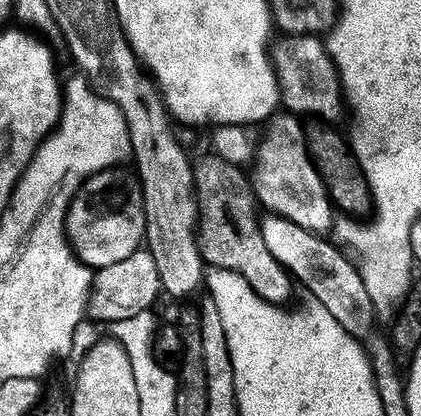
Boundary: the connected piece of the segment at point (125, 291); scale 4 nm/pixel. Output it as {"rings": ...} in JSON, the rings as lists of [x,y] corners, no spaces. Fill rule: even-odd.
{"rings":[[[146,248],[136,250],[126,260],[118,260],[118,264],[106,264],[92,275],[92,287],[88,289],[86,314],[96,322],[111,324],[120,320],[128,320],[151,311],[156,297],[161,297],[162,287],[158,276],[158,264],[154,264],[154,256]]]}

